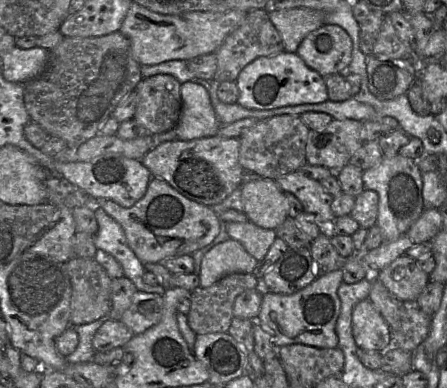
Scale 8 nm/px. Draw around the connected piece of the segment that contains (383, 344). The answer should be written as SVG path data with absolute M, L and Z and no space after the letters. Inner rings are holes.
M369 299L354 307L352 328L359 349L384 352L392 347L392 330Z

